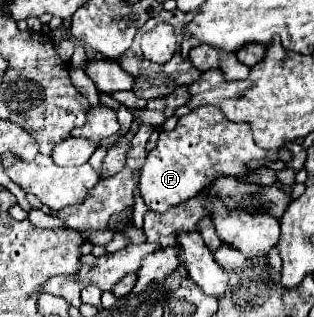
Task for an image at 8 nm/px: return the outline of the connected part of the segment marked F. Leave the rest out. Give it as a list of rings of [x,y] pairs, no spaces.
[[[199,106],[187,116],[181,116],[175,130],[161,132],[157,146],[147,154],[145,166],[141,168],[141,196],[151,210],[163,214],[197,196],[217,176],[251,174],[251,160],[277,162],[279,154],[277,150],[259,148],[249,124],[227,120],[217,106]]]

